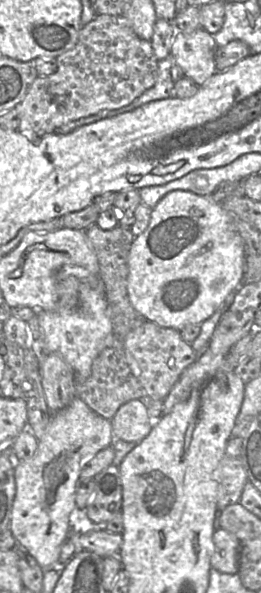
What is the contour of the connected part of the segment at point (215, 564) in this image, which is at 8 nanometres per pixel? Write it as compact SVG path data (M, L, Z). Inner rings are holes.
M225 529L213 534L214 553L210 560L211 568L226 574L237 574L239 570L239 541Z

